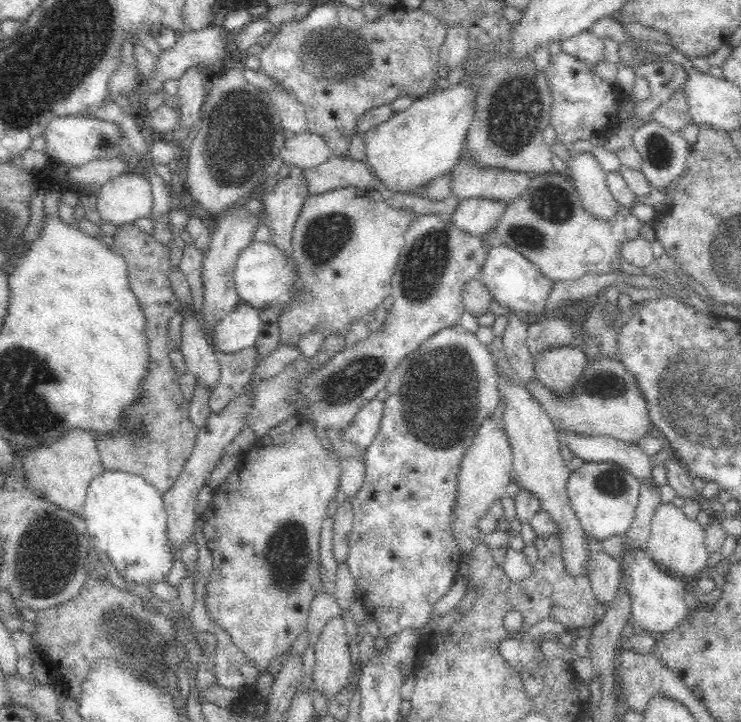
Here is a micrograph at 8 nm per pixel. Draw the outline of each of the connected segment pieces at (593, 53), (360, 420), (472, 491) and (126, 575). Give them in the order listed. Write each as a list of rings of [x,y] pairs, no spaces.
[[[589,30],[581,32],[578,36],[564,39],[560,43],[564,53],[578,59],[580,63],[587,64],[588,67],[606,61],[602,53],[603,39],[599,39]]]
[[[378,397],[370,400],[368,404],[365,404],[360,410],[359,414],[352,426],[343,431],[347,440],[353,440],[361,444],[361,447],[365,451],[376,435],[378,434],[382,415],[384,410],[384,401],[379,400]]]
[[[488,412],[480,428],[477,428],[470,446],[467,448],[459,472],[459,504],[455,518],[455,537],[463,554],[467,555],[478,542],[484,540],[484,534],[478,529],[478,518],[486,512],[492,502],[503,498],[504,488],[513,482],[513,453],[503,418],[496,418]]]
[[[103,468],[88,480],[80,515],[88,526],[95,550],[107,552],[111,564],[126,581],[146,586],[164,581],[172,561],[164,550],[167,524],[164,497],[146,476],[130,469]]]

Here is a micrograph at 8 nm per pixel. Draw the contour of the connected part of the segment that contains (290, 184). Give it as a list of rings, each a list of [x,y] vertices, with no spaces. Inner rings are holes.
[[[284,161],[284,163],[288,164],[288,174],[286,174],[284,178],[280,178],[276,187],[271,192],[268,192],[266,202],[264,202],[264,208],[268,211],[267,226],[274,237],[273,245],[284,250],[284,253],[286,254],[292,254],[291,235],[293,227],[295,226],[297,217],[300,215],[303,205],[308,199],[310,185],[308,185],[308,179],[306,179],[306,169],[293,162]]]

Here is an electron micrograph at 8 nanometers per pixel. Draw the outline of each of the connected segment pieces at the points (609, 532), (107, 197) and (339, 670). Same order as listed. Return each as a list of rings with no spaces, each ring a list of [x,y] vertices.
[[[586,461],[577,470],[568,472],[564,490],[587,535],[601,541],[608,536],[622,536],[629,529],[638,500],[638,484],[639,480],[618,464]]]
[[[126,174],[110,180],[97,193],[100,219],[113,225],[149,218],[153,209],[151,185],[142,175]]]
[[[342,616],[331,618],[315,643],[314,685],[330,700],[347,684],[351,673],[350,640]]]

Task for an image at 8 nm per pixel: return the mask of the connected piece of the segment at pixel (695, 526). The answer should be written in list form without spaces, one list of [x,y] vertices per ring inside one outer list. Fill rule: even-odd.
[[[661,502],[650,520],[646,549],[660,568],[677,578],[690,580],[698,577],[704,568],[709,566],[709,554],[704,547],[705,530],[696,520],[684,515],[682,509],[676,508],[671,502]]]

